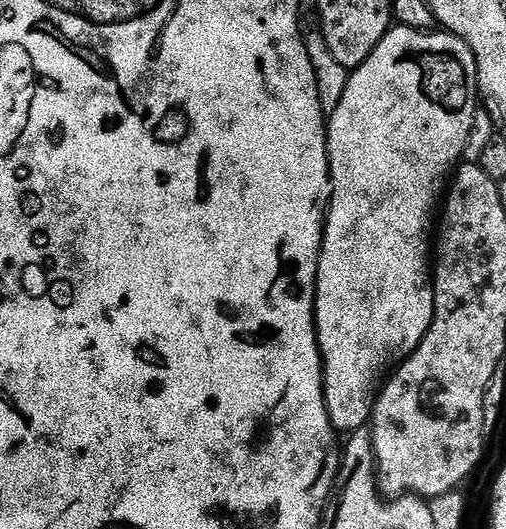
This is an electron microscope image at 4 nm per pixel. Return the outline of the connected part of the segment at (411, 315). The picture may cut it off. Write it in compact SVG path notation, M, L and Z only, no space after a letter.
M396 24L390 31L387 32L385 39L381 39L381 43L377 43L377 47L373 51L373 55L369 55L369 59L365 59L365 63L358 65L358 67L356 67L356 69L350 74L348 85L345 87L345 93L342 96L340 103L337 104L337 109L329 114L329 120L327 122L327 154L329 155L329 167L331 168L331 199L327 206L327 216L323 223L323 246L321 247L319 266L317 267L317 287L315 288L315 334L319 340L319 353L323 357L323 395L325 397L325 407L327 408L331 425L335 428L336 434L350 435L352 433L360 432L360 430L362 430L364 426L370 422L371 413L375 410L375 398L379 396L379 391L385 384L385 374L388 371L394 370L396 367L402 365L403 361L409 355L413 355L413 351L417 351L417 347L421 343L421 339L425 339L425 335L433 323L433 315L435 314L435 287L433 284L433 269L431 266L433 261L433 222L436 220L437 210L440 208L441 198L445 193L445 186L448 184L453 170L460 164L463 152L467 146L467 140L469 139L469 131L473 131L473 123L475 122L478 101L479 84L477 83L475 56L473 55L471 48L469 48L467 44L460 39L460 37L446 31L410 29L404 25Z

